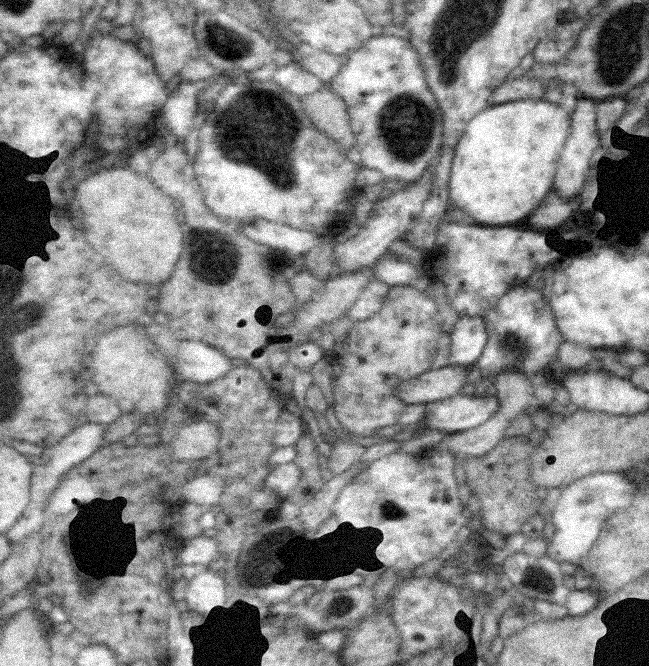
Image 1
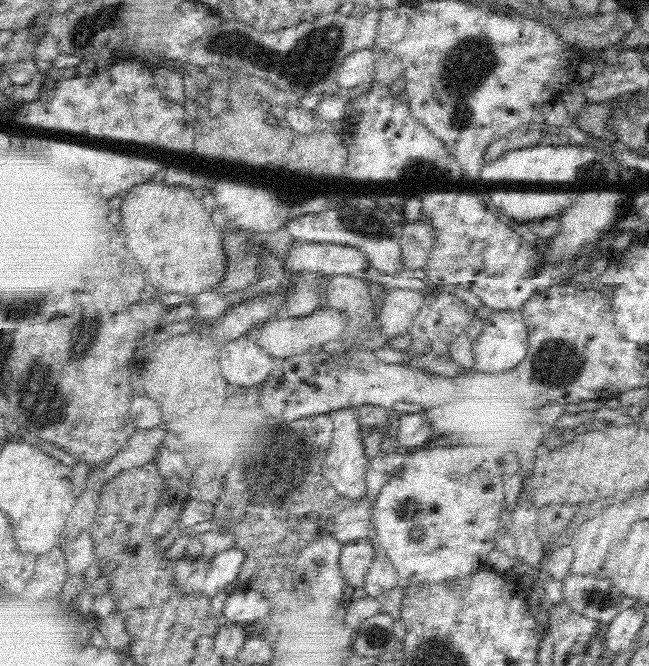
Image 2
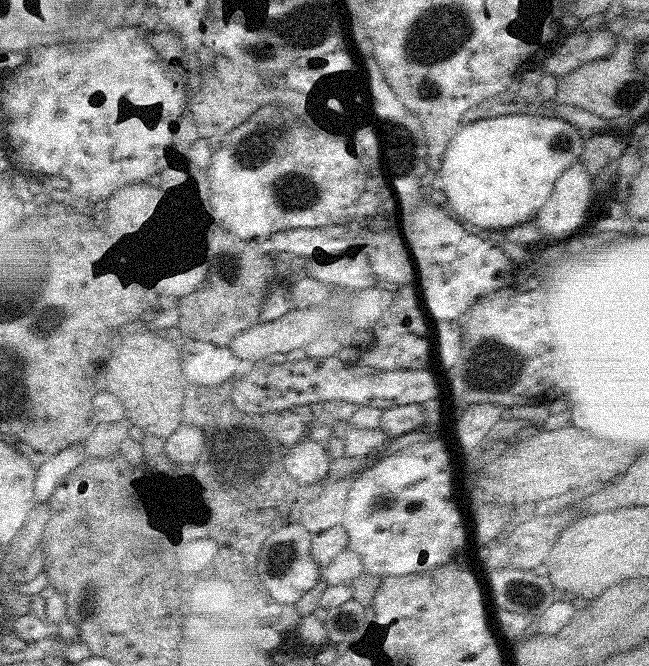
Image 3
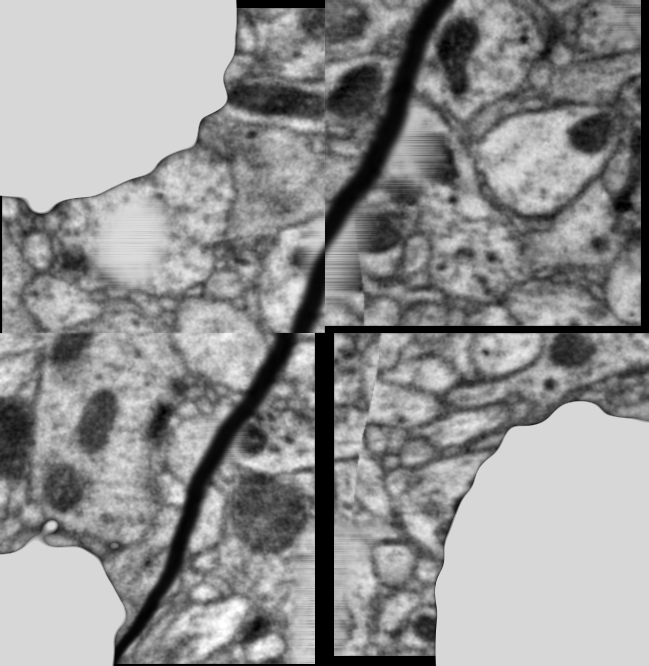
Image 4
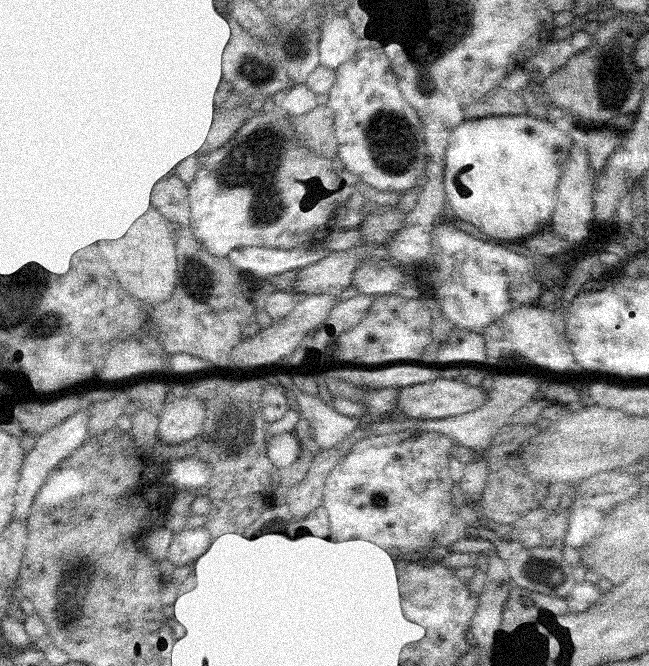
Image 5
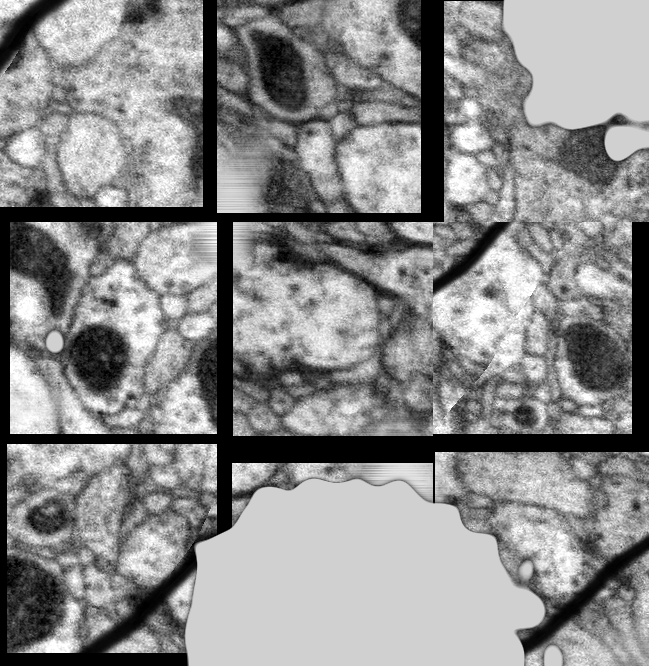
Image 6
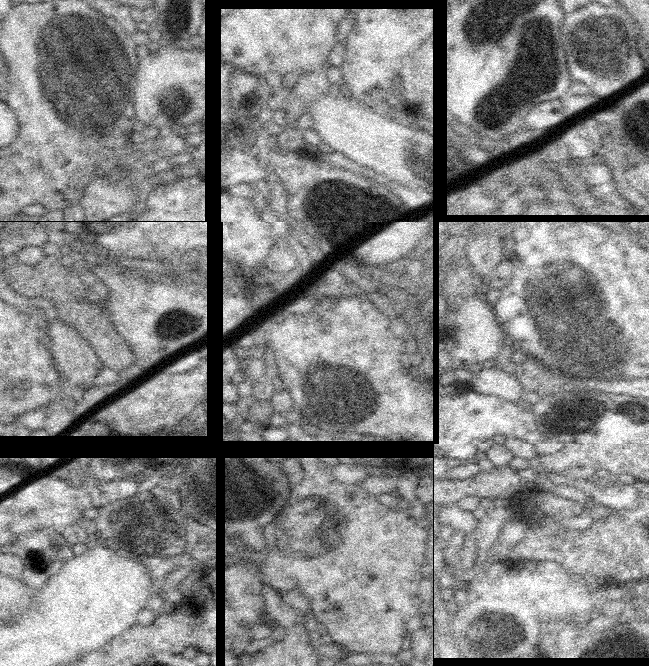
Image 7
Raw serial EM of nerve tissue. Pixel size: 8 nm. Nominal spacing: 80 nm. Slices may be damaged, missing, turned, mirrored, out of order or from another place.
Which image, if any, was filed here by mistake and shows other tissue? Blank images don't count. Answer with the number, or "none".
7

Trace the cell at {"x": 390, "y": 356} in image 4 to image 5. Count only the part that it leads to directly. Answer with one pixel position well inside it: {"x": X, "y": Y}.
{"x": 344, "y": 315}

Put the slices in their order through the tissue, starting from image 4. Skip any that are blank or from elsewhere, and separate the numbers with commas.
4, 2, 3, 5, 1, 6

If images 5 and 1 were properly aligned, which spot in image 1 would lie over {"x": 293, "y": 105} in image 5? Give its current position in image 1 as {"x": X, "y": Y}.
{"x": 284, "y": 82}

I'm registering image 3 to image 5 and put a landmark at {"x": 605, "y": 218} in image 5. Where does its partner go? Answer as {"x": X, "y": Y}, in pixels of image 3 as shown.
{"x": 598, "y": 206}

